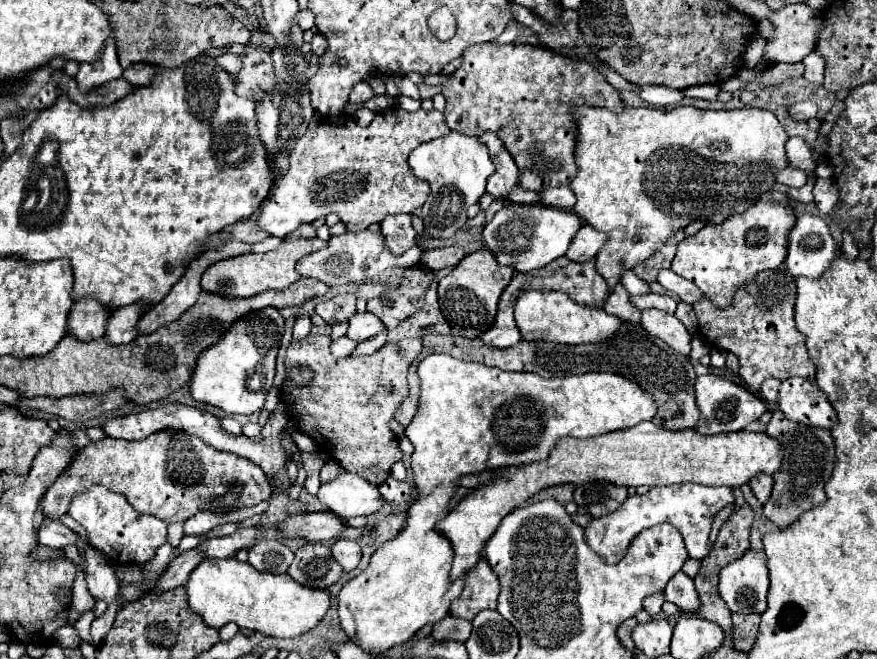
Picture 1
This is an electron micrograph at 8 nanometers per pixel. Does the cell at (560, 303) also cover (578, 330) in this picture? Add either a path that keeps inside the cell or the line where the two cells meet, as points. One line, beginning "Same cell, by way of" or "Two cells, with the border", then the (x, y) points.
Same cell, by way of (572, 325)

